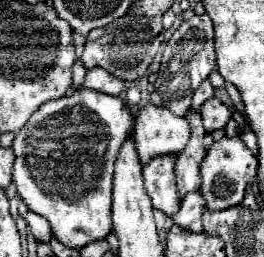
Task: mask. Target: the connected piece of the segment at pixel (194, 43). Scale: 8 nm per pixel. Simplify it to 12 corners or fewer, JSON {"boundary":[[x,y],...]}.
{"boundary":[[194,16],[164,46],[152,104],[184,116],[216,70],[212,20]]}

